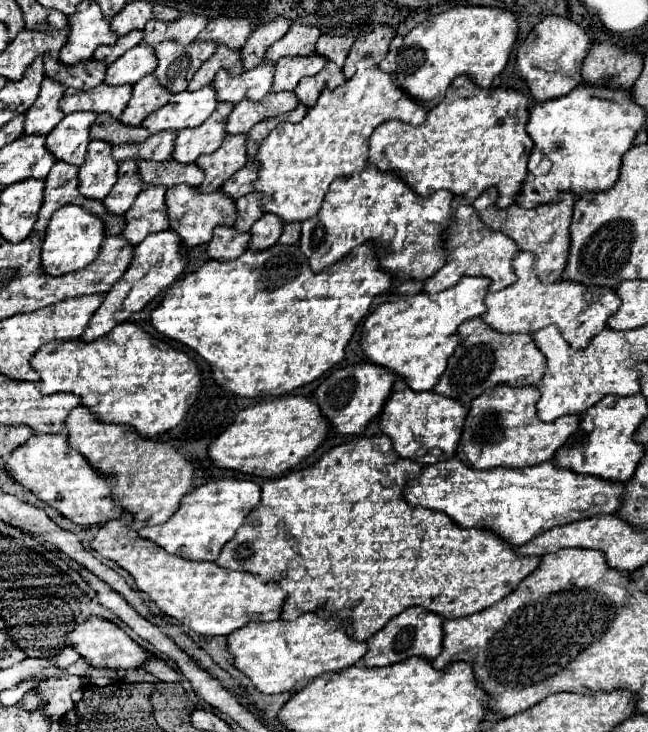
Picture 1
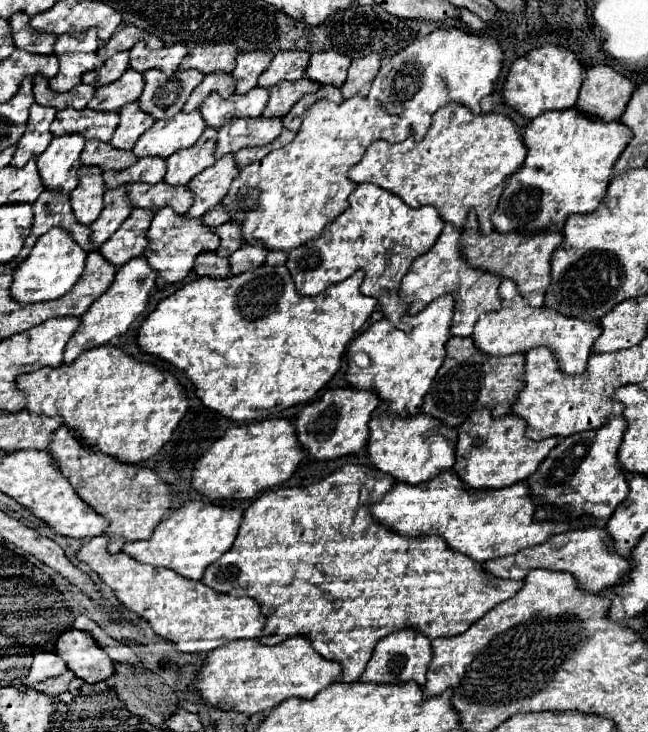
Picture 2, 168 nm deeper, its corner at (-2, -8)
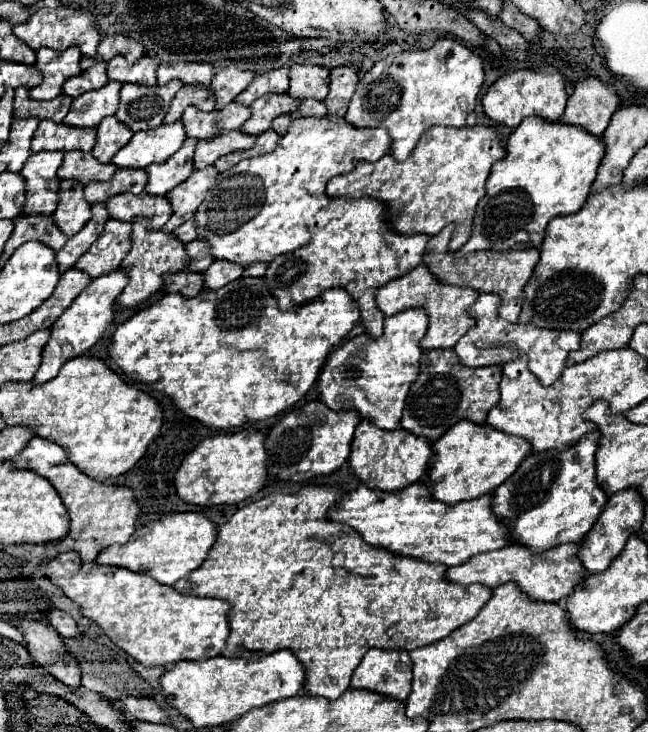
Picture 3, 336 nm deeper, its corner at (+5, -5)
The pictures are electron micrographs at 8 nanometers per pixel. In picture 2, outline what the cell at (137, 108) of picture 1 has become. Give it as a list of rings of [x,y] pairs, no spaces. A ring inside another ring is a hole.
[[[128,103],[128,107],[120,109],[120,123],[114,131],[114,137],[110,143],[118,149],[132,149],[136,145],[136,139],[156,123],[152,115],[146,111],[140,111],[140,103]]]

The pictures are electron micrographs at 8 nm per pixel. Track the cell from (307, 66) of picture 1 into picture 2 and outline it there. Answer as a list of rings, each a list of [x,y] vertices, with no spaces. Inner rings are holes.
[[[300,79],[296,83],[278,83],[276,87],[270,89],[270,101],[264,109],[264,117],[284,117],[292,105],[306,93],[316,93],[318,83],[312,83],[310,79]]]

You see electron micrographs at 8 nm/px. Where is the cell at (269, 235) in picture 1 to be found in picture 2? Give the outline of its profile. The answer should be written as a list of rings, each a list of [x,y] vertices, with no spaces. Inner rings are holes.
[[[250,243],[250,245],[242,245],[238,251],[234,251],[230,255],[230,267],[232,267],[232,275],[256,269],[258,265],[264,263],[268,251],[264,251],[264,247],[260,247],[260,243]]]

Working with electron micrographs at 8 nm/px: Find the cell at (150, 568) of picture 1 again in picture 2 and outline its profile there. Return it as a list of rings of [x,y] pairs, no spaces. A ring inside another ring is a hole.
[[[108,535],[92,537],[78,551],[78,559],[96,571],[106,585],[116,591],[116,597],[134,613],[144,617],[152,629],[168,641],[178,645],[182,653],[208,653],[234,639],[258,639],[266,625],[264,607],[252,597],[220,595],[208,585],[194,579],[184,579],[166,567],[152,567],[136,563],[124,551],[112,555],[108,551]]]

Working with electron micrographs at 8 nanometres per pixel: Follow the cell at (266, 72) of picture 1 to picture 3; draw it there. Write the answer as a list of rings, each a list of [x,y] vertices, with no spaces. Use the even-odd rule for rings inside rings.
[[[233,102],[219,112],[215,112],[215,110],[213,112],[201,112],[193,106],[189,106],[183,112],[181,122],[183,122],[189,138],[207,140],[207,138],[231,132],[231,130],[239,130],[247,118],[249,118],[249,108]]]

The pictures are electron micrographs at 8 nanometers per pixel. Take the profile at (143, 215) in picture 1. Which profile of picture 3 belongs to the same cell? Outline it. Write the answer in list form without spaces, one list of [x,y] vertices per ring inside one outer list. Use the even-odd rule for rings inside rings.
[[[109,220],[93,246],[75,262],[75,268],[87,272],[91,278],[109,274],[119,268],[125,254],[131,250],[131,224]]]

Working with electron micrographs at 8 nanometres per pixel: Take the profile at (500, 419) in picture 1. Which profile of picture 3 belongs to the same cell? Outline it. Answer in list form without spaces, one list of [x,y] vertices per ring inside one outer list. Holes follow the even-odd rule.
[[[461,420],[433,444],[433,460],[429,462],[431,466],[423,478],[423,484],[429,488],[433,500],[453,506],[463,500],[491,494],[515,472],[521,460],[529,454],[531,448],[527,440],[521,440],[519,436],[505,436],[505,432],[489,428],[489,424],[477,426],[469,420]]]

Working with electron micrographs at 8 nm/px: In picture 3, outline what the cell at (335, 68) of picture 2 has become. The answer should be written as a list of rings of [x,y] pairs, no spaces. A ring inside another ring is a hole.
[[[293,64],[289,70],[289,90],[287,94],[297,100],[315,98],[323,100],[329,92],[329,68],[323,66],[301,66]]]

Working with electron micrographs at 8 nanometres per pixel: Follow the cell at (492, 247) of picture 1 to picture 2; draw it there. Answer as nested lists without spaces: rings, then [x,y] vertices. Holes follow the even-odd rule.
[[[446,223],[438,241],[430,247],[430,251],[420,255],[412,263],[408,275],[402,279],[400,295],[402,295],[402,299],[408,299],[412,303],[408,313],[422,311],[424,305],[432,303],[440,295],[446,295],[446,293],[454,295],[456,313],[454,313],[454,321],[452,321],[452,335],[470,337],[474,323],[478,321],[478,317],[482,313],[498,311],[502,307],[502,299],[498,293],[500,283],[502,283],[502,279],[498,275],[488,275],[488,271],[476,271],[476,267],[468,267],[468,263],[464,263],[460,259],[460,229]]]

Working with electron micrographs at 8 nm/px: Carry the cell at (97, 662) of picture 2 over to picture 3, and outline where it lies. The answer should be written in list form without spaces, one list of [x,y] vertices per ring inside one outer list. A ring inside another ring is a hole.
[[[23,618],[23,622],[19,624],[19,630],[37,666],[45,668],[53,678],[57,678],[69,688],[81,686],[79,664],[73,656],[65,652],[61,636],[53,628],[49,628],[43,622]]]

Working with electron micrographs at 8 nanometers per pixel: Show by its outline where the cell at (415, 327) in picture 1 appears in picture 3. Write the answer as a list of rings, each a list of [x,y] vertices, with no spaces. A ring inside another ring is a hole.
[[[405,310],[385,318],[383,328],[385,332],[377,340],[361,334],[339,346],[319,374],[317,392],[319,402],[335,412],[357,410],[359,418],[371,420],[377,428],[395,430],[401,420],[409,386],[419,376],[419,342],[427,332],[427,316],[421,310]]]

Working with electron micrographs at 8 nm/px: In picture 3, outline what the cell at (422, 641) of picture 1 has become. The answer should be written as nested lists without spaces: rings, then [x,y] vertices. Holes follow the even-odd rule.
[[[369,650],[355,668],[351,688],[371,690],[405,702],[411,692],[411,660],[407,650]]]

